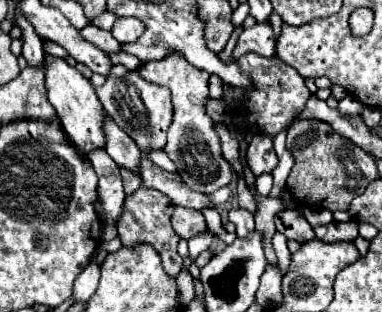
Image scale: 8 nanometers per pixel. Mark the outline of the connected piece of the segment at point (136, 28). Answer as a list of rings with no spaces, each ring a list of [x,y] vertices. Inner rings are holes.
[[[120,17],[112,27],[112,35],[120,43],[132,43],[142,33],[144,33],[144,23],[140,19],[136,19],[136,17]]]

